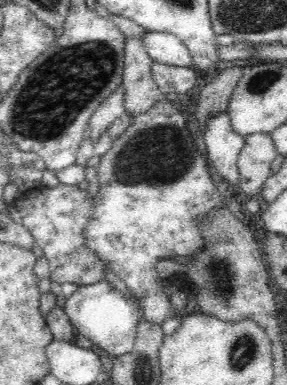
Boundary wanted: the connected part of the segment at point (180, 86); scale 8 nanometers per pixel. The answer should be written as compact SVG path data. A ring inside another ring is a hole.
M158 62L151 63L151 74L163 96L167 93L184 95L196 85L199 76L199 72L194 68L171 66Z

